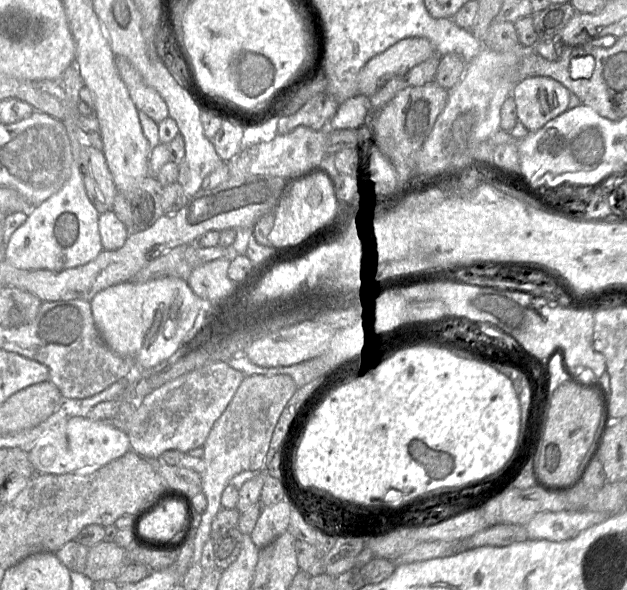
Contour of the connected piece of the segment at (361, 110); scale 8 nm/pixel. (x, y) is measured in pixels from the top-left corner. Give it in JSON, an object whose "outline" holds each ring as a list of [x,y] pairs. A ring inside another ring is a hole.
{"outline":[[[356,95],[347,99],[338,106],[335,115],[328,122],[328,131],[362,127],[371,107],[368,96]]]}

